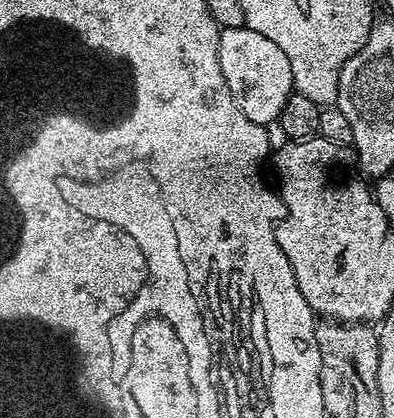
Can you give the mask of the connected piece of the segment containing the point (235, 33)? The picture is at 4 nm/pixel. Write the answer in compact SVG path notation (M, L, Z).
M245 26L223 27L218 35L220 68L236 106L252 123L274 124L294 93L294 77L288 56L274 40Z

